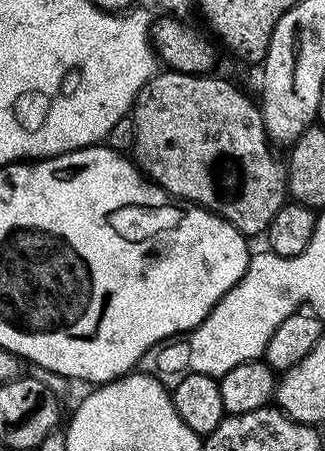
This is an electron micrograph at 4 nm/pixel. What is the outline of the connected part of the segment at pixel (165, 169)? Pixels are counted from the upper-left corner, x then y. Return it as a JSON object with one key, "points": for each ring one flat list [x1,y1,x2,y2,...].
{"points":[[167,68,155,74,142,92,138,92,130,111,134,120,134,144,130,154,140,173,173,198,217,214,242,235,263,235,270,220,274,220,274,212,278,212,289,197,288,171,285,163,276,159,277,151,268,141,259,105,226,79,212,77,211,73,184,74]]}

